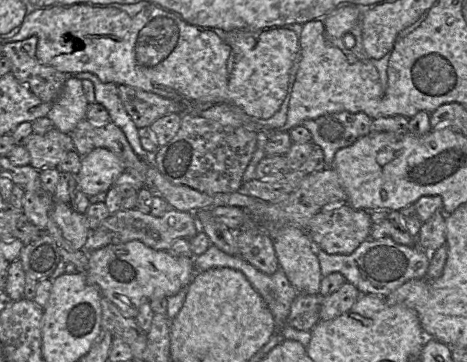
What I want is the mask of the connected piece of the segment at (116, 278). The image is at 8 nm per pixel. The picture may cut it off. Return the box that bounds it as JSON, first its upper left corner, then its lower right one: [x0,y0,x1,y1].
[87,240,198,318]

